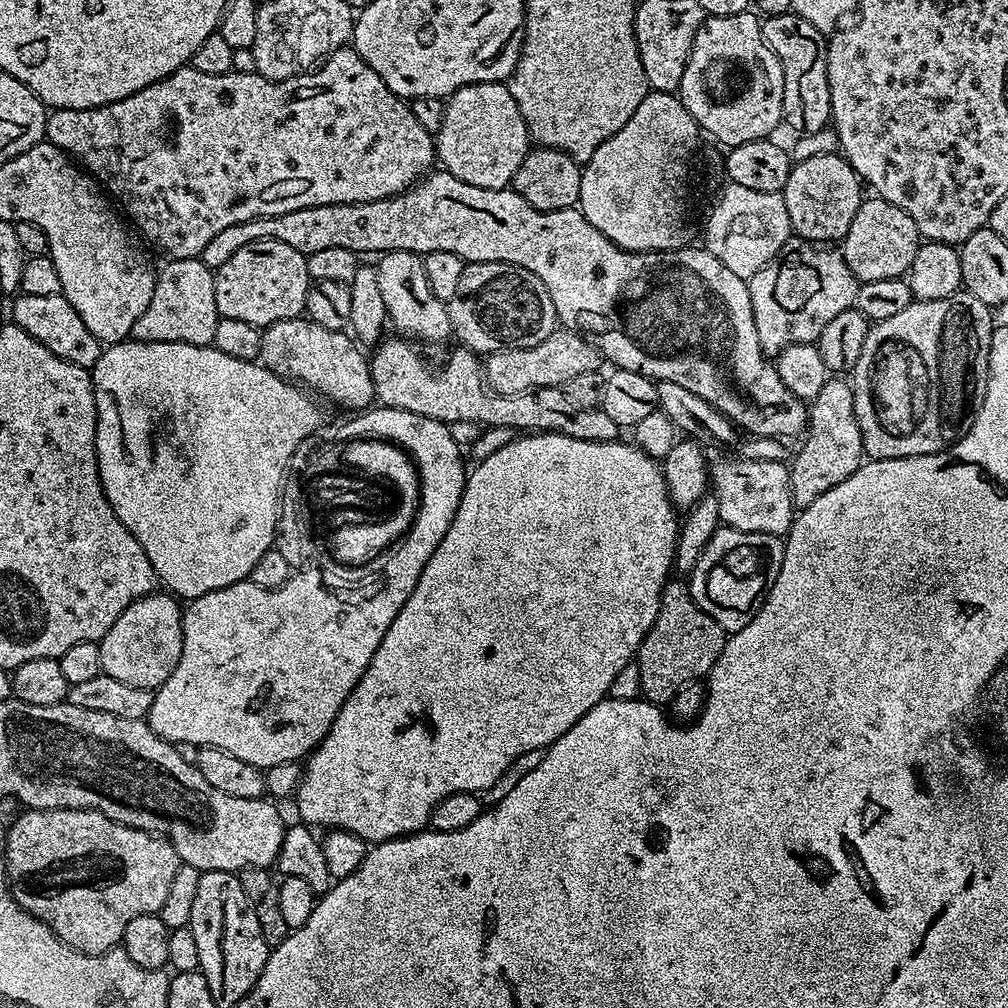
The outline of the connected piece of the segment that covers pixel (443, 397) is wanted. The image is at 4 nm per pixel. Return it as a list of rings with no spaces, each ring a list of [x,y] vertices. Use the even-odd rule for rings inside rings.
[[[396,338],[400,340],[384,340],[376,348],[376,353],[371,353],[370,363],[372,365],[372,381],[374,382],[374,390],[376,391],[376,400],[379,401],[383,407],[397,408],[398,410],[410,410],[414,414],[422,414],[426,418],[434,418],[435,420],[441,420],[442,423],[450,425],[454,422],[474,422],[481,426],[487,426],[489,428],[506,428],[509,430],[531,430],[533,433],[538,432],[561,432],[567,436],[573,436],[574,438],[582,438],[582,442],[610,442],[617,439],[621,435],[622,429],[619,424],[615,424],[608,415],[604,413],[604,409],[597,406],[595,408],[582,408],[577,410],[573,405],[564,397],[563,387],[559,388],[535,388],[533,392],[519,392],[518,394],[510,394],[509,396],[503,396],[497,392],[493,392],[488,386],[487,380],[484,379],[484,366],[481,357],[477,353],[470,351],[463,346],[456,346],[456,349],[448,356],[448,361],[437,370],[434,365],[427,364],[424,361],[424,356],[419,352],[417,345],[408,338]]]

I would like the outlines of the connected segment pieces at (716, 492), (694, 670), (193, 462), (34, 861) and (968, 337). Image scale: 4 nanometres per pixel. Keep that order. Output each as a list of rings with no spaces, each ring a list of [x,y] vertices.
[[[715,460],[710,464],[710,492],[718,502],[721,525],[734,530],[783,537],[792,529],[794,505],[789,465],[783,460]]]
[[[680,578],[669,579],[664,586],[664,593],[660,595],[660,609],[654,618],[654,626],[650,626],[634,657],[642,674],[640,690],[643,699],[661,706],[667,705],[668,702],[664,696],[660,696],[660,692],[664,692],[664,684],[668,684],[668,680],[672,680],[672,684],[679,690],[689,682],[707,677],[718,654],[722,654],[725,639],[724,629],[696,605],[687,583]]]
[[[120,340],[101,351],[98,362],[90,371],[96,399],[96,461],[102,490],[122,526],[126,526],[126,530],[138,538],[142,550],[146,550],[146,558],[150,558],[150,566],[154,566],[157,581],[171,595],[187,602],[247,580],[258,558],[262,558],[262,554],[266,554],[266,550],[276,543],[284,471],[289,471],[294,450],[298,450],[303,440],[315,437],[320,428],[317,397],[293,381],[283,380],[257,361],[230,358],[230,354],[222,354],[222,350],[207,344],[194,346],[186,342]]]
[[[30,808],[21,811],[20,817],[13,824],[7,825],[8,837],[4,840],[4,864],[3,867],[8,873],[8,888],[12,891],[12,897],[34,918],[38,918],[49,930],[57,936],[64,944],[69,944],[75,952],[85,952],[91,956],[97,956],[103,952],[110,952],[123,941],[124,931],[127,924],[133,918],[142,914],[159,913],[163,900],[166,898],[170,887],[170,881],[174,879],[174,870],[181,866],[178,854],[174,846],[163,836],[155,832],[138,830],[125,824],[114,822],[106,818],[106,814],[86,810],[85,808]]]
[[[958,291],[953,296],[938,298],[937,300],[913,299],[906,310],[894,314],[894,318],[873,323],[866,334],[866,342],[862,346],[862,354],[858,354],[858,362],[850,373],[850,383],[854,394],[854,414],[858,418],[858,426],[862,430],[862,442],[864,451],[873,460],[885,460],[886,458],[906,458],[907,456],[921,456],[922,454],[934,454],[942,452],[945,448],[951,448],[961,436],[970,430],[974,418],[984,401],[986,394],[986,382],[988,381],[988,359],[990,358],[990,346],[992,345],[992,320],[993,309],[989,305],[978,302],[966,291]]]

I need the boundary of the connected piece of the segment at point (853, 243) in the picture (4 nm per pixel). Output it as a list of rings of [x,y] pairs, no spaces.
[[[879,198],[871,199],[861,199],[858,214],[854,214],[854,222],[850,222],[850,230],[842,241],[846,266],[850,266],[860,284],[904,276],[922,243],[918,226],[914,226],[914,218],[906,210],[898,210],[898,206],[890,206],[890,202]]]

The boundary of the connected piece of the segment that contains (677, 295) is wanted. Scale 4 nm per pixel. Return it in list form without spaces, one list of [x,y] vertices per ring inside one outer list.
[[[443,170],[429,171],[421,176],[411,188],[405,188],[404,191],[390,198],[382,198],[374,202],[362,202],[361,204],[327,204],[317,208],[303,208],[302,210],[287,212],[281,216],[266,216],[258,220],[247,220],[241,224],[226,226],[226,230],[222,230],[222,234],[214,234],[214,238],[210,238],[210,242],[206,242],[206,250],[202,253],[204,265],[213,270],[220,268],[222,262],[227,262],[237,250],[242,250],[242,246],[246,246],[255,240],[286,242],[286,246],[294,246],[294,250],[304,253],[305,256],[314,254],[314,250],[327,250],[330,246],[346,246],[346,250],[357,254],[365,254],[364,252],[376,252],[375,254],[414,252],[423,254],[434,250],[447,250],[450,254],[458,254],[458,258],[462,258],[465,262],[474,264],[502,262],[503,264],[513,264],[519,268],[525,268],[530,270],[530,274],[542,278],[542,282],[546,286],[546,294],[550,294],[550,302],[554,302],[557,321],[563,327],[587,336],[588,341],[600,351],[601,357],[607,363],[608,360],[612,363],[613,369],[621,368],[622,370],[637,372],[643,376],[649,376],[651,380],[657,382],[661,380],[678,382],[678,386],[686,386],[686,390],[698,394],[698,398],[706,398],[706,402],[710,402],[710,406],[719,410],[737,429],[743,430],[745,428],[745,433],[748,436],[789,438],[788,436],[798,435],[797,437],[799,437],[807,429],[809,405],[805,401],[799,400],[794,394],[790,394],[790,390],[786,390],[786,386],[782,386],[782,378],[778,378],[775,363],[760,349],[758,328],[754,326],[754,310],[750,302],[748,281],[738,278],[738,274],[734,274],[734,270],[722,266],[722,262],[718,262],[718,258],[714,258],[714,254],[710,254],[708,249],[703,246],[697,246],[697,248],[685,246],[669,252],[628,252],[626,249],[609,242],[606,234],[602,234],[594,226],[590,226],[590,222],[576,208],[543,212],[534,206],[530,206],[530,202],[526,202],[526,198],[522,198],[518,193],[513,192],[511,187],[486,190],[482,186],[470,186],[466,182],[454,178],[454,174]]]

